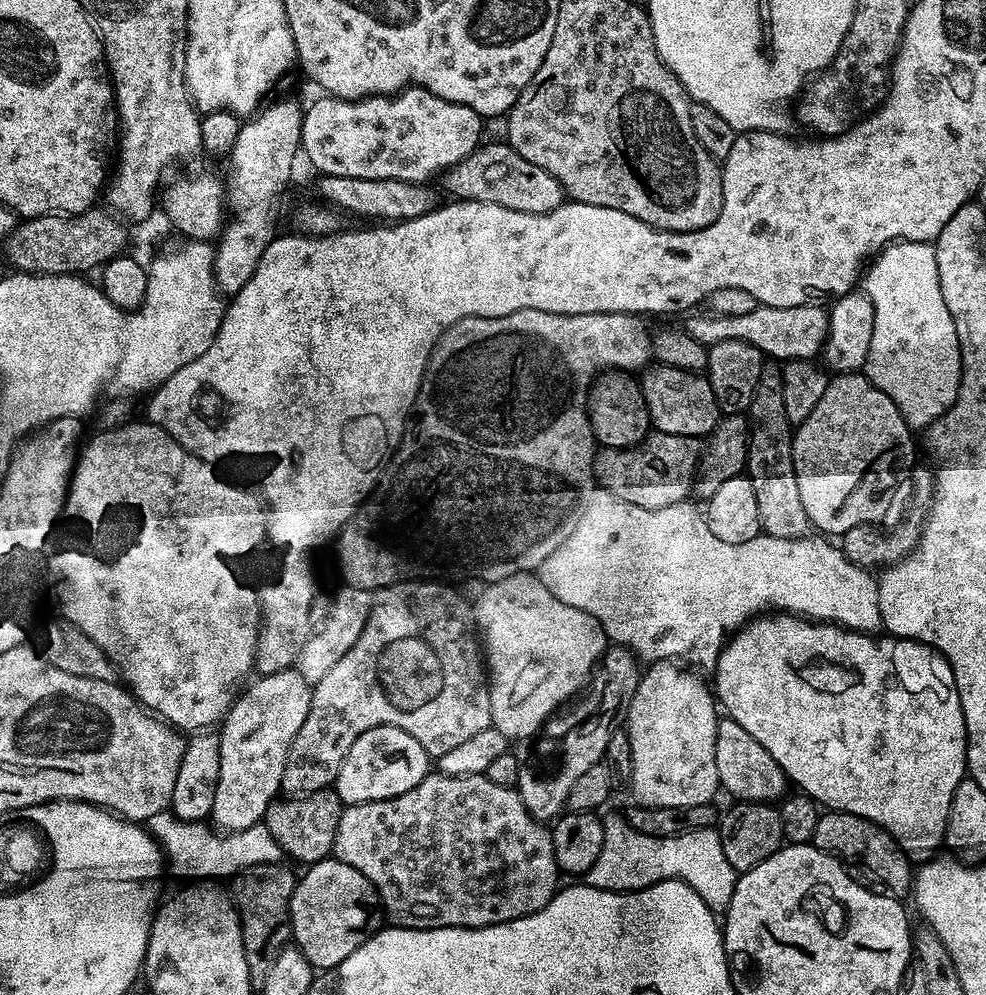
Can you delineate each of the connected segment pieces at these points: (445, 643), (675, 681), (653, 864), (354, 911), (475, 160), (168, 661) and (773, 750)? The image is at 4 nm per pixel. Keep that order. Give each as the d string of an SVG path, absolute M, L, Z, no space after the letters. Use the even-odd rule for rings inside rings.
M444 582L417 583L420 585L417 588L410 589L408 596L396 596L393 600L386 601L381 608L379 605L366 622L364 633L360 635L358 642L354 642L354 646L346 655L338 658L338 662L332 667L330 674L326 674L326 678L322 678L316 683L312 690L310 714L306 714L306 722L302 722L302 730L298 730L298 734L294 734L294 742L288 751L286 766L282 774L282 782L280 783L281 793L307 794L310 792L320 792L324 788L335 785L336 775L346 758L346 754L350 750L350 746L354 746L354 742L363 732L371 728L377 728L383 724L389 724L395 728L406 730L406 734L410 734L410 738L417 740L428 751L429 757L432 758L439 758L442 754L446 754L446 750L454 750L454 746L458 746L461 742L466 742L468 739L474 738L474 734L485 732L487 728L492 727L486 664L482 659L482 644L478 639L478 625L476 623L473 605L459 587L451 588L448 584L440 583Z
M656 662L651 665L649 672L645 671L638 682L638 690L634 690L634 698L628 704L626 713L626 728L628 724L628 752L632 755L632 796L637 805L645 808L689 808L699 804L709 803L715 792L721 791L718 778L718 766L714 766L714 742L716 741L716 725L718 723L718 704L713 693L695 676L695 671L681 666L676 662Z
M604 816L604 841L600 858L585 872L583 883L611 892L637 892L663 880L684 880L706 902L711 912L723 914L734 898L738 874L728 867L726 854L720 852L720 838L716 834L681 834L654 838L628 825L620 816Z
M335 858L309 864L303 872L304 877L301 875L297 879L296 888L292 892L292 901L288 907L288 918L292 926L291 939L300 953L312 963L313 969L327 970L338 966L342 958L350 958L350 954L354 954L354 950L358 950L358 946L362 946L362 942L366 942L372 933L381 927L380 896L376 893L376 887L365 876L358 874L354 866L346 866L346 862Z
M507 142L487 144L443 173L444 188L452 195L449 197L506 206L506 210L518 210L522 214L546 214L565 203L564 187L554 174L546 174L546 170L534 166L534 162L526 162L526 158L522 158L522 154L515 152Z
M125 422L115 428L100 430L89 444L87 441L81 447L76 468L72 471L68 501L64 504L64 516L72 523L72 533L68 536L68 548L60 552L60 580L64 583L60 588L60 600L64 603L62 616L68 623L78 626L108 655L119 679L149 712L156 713L161 720L167 720L181 733L195 734L223 721L242 685L249 679L248 671L251 673L256 663L256 647L262 625L262 593L256 585L256 559L268 544L270 512L265 501L259 495L256 497L250 489L231 484L226 477L216 473L219 471L213 465L190 454L190 450L180 448L178 452L176 439L166 430L147 422L132 423ZM176 452L184 459L184 489L180 492L180 516L184 521L181 524L176 524Z
M761 614L749 620L740 631L734 632L731 636L727 637L724 649L720 652L720 657L716 659L714 675L716 675L714 696L718 701L719 707L723 709L723 711L724 708L728 711L725 712L727 719L738 722L738 726L742 726L742 730L746 730L746 734L750 734L750 738L754 738L754 742L758 742L762 745L770 754L770 758L774 758L774 762L778 762L778 766L783 770L789 781L791 781L795 787L796 784L800 787L797 789L799 789L803 795L809 796L811 800L816 801L817 805L823 806L825 809L834 812L854 814L858 818L866 818L870 822L874 822L884 832L890 833L890 835L895 838L896 845L898 845L898 847L910 858L916 858L916 856L920 856L919 858L931 857L933 853L937 851L935 848L938 846L941 847L941 845L944 844L944 831L946 830L948 815L950 814L952 795L954 794L954 790L958 790L958 786L966 778L966 769L968 767L968 735L966 734L966 722L962 714L962 702L958 694L958 686L954 682L954 674L952 673L951 666L948 664L948 659L946 659L941 652L937 652L935 648L931 648L928 644L919 644L917 640L901 640L887 634L872 635L863 632L854 632L851 628L841 628L838 624L817 622L803 616L794 616L791 614Z

